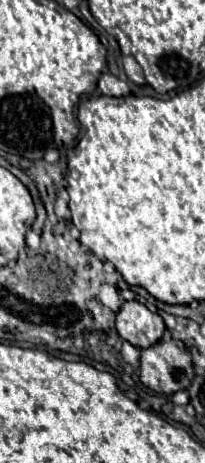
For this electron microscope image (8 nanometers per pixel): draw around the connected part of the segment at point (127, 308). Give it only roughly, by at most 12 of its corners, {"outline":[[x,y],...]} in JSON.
{"outline":[[124,302],[116,314],[120,338],[148,348],[166,324],[144,304]]}

